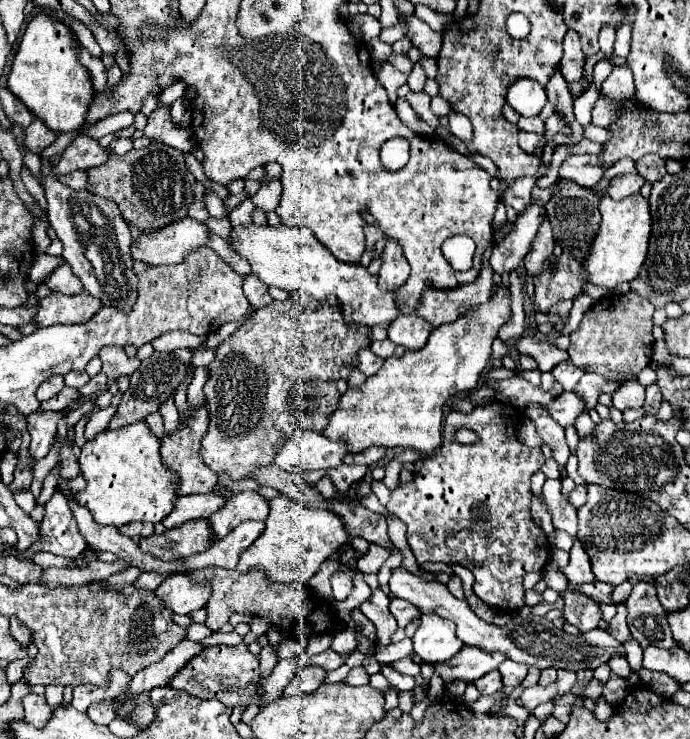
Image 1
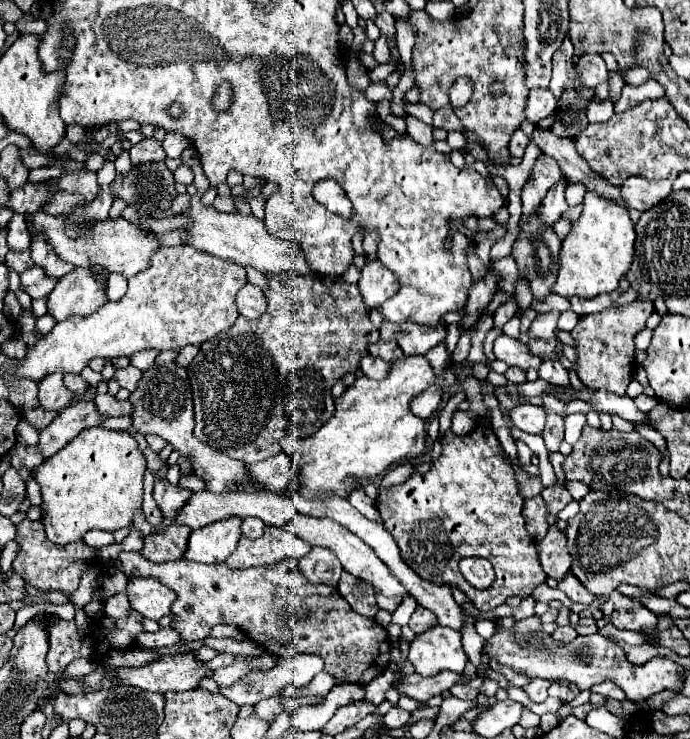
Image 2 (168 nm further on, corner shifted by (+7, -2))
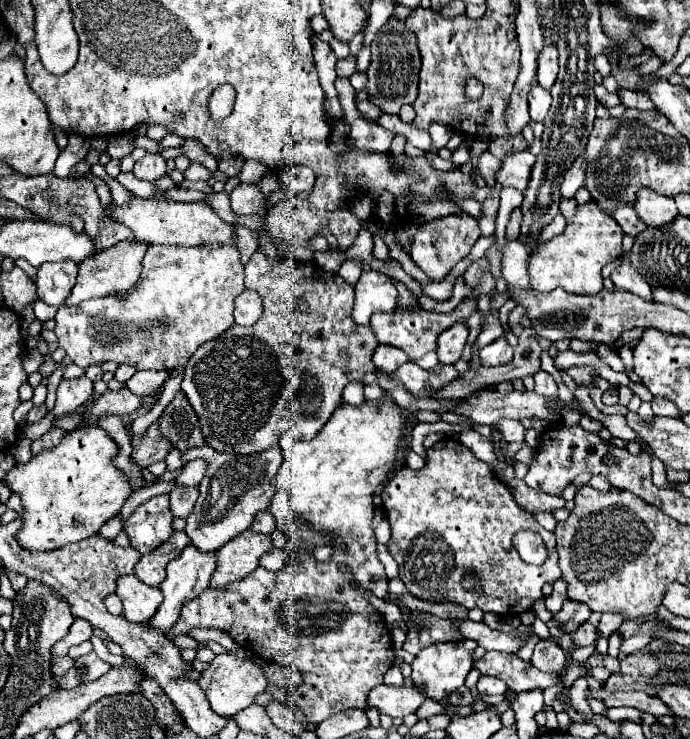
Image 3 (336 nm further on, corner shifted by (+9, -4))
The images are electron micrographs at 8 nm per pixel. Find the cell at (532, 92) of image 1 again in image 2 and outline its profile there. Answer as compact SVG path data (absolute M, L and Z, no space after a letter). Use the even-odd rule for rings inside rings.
M532 89L530 97L528 97L528 107L526 107L526 115L528 121L538 123L546 117L550 117L556 111L556 99L552 97L550 89Z

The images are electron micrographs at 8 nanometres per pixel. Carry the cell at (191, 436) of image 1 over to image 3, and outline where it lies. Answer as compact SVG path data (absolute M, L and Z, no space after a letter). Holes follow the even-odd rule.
M158 495L136 507L126 521L124 531L130 537L130 545L144 555L172 535L172 523L174 515L170 511L170 499L168 495Z

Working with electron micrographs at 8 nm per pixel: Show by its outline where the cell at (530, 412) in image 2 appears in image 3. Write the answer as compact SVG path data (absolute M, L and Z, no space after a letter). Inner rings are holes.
M500 419L498 427L508 443L522 443L526 437L526 427L516 419Z

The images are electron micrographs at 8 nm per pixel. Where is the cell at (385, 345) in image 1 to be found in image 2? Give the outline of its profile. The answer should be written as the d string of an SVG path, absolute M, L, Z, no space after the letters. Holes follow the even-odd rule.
M376 341L376 343L370 343L368 345L368 353L372 357L380 357L384 361L394 361L398 357L402 357L402 349L398 347L396 341Z

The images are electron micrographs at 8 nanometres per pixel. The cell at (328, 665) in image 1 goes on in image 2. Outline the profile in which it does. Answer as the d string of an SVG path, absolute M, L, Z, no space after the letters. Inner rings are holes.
M292 655L292 657L284 657L284 659L278 659L276 665L272 669L266 669L266 671L260 671L260 669L252 669L250 673L246 673L242 679L238 679L234 685L230 687L218 687L218 691L232 699L236 705L256 705L258 701L266 699L266 697L274 697L274 695L280 695L280 691L288 685L288 683L294 683L294 685L308 685L314 675L318 675L324 667L324 661L322 657L318 655Z

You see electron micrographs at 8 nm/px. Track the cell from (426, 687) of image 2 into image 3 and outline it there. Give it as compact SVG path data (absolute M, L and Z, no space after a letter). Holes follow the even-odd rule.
M386 685L374 687L368 695L368 705L374 705L380 709L380 713L386 713L390 717L406 717L410 713L416 713L416 709L424 703L426 695L416 685Z

